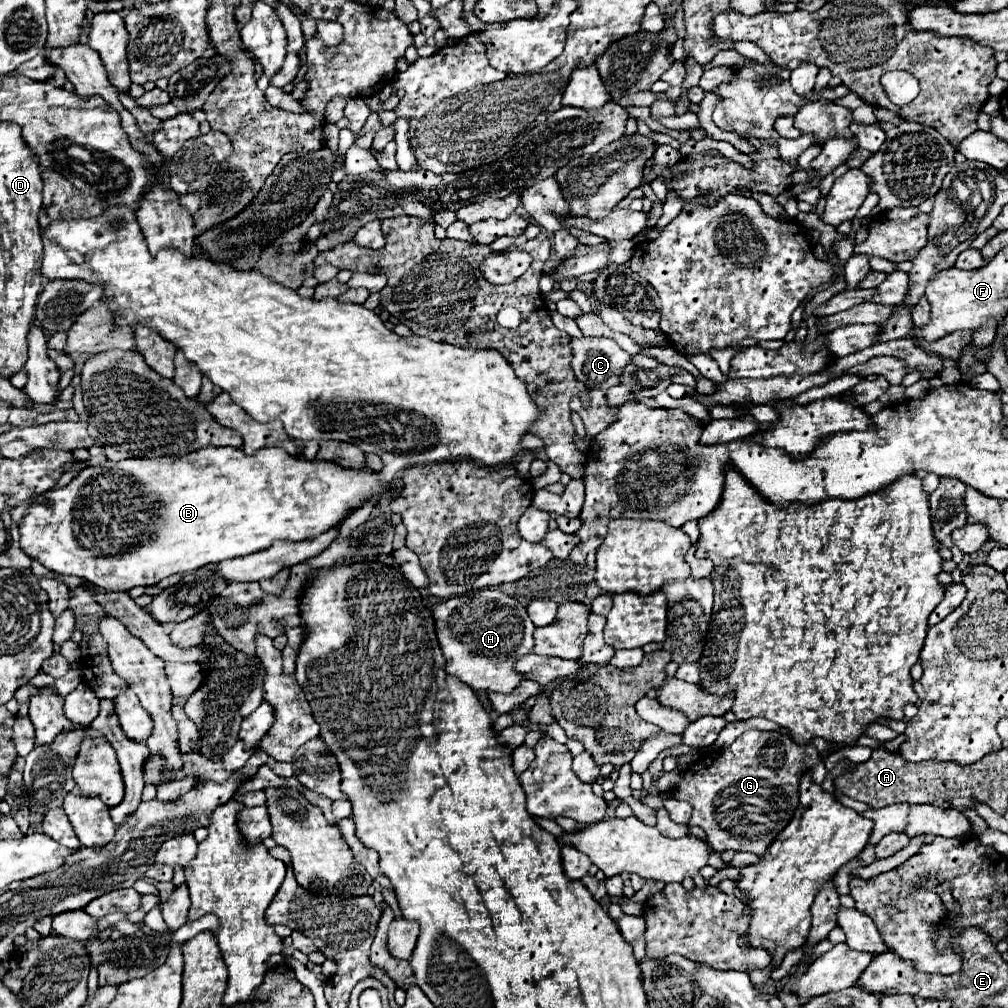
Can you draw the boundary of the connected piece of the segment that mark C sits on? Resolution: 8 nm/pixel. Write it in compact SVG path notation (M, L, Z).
M605 337L571 339L571 351L575 377L591 389L607 391L609 387L619 385L625 365L631 363L631 355L613 339Z

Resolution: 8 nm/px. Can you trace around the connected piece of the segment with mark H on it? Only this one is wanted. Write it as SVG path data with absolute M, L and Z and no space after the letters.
M481 589L463 597L445 599L433 605L431 611L449 675L455 675L473 691L489 689L495 693L511 693L523 681L523 675L515 673L513 665L531 653L535 625L517 599L497 589Z

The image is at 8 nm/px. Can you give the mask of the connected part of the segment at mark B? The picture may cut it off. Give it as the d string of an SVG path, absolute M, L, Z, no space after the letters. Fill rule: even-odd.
M203 447L199 451L187 453L183 457L157 457L157 459L123 459L123 461L105 461L103 465L89 465L83 469L69 485L61 489L51 491L51 505L49 503L33 503L21 523L19 523L19 535L21 535L21 549L31 557L37 559L43 567L61 573L61 575L75 575L81 577L97 587L103 587L107 591L131 591L133 587L147 587L163 581L165 577L171 577L175 573L195 571L209 563L219 563L233 557L251 555L257 551L263 551L271 545L275 539L289 539L289 541L303 541L321 535L323 531L339 525L351 511L359 509L371 495L379 497L395 497L399 489L381 489L379 485L379 473L367 473L367 471L353 471L343 469L329 461L307 461L303 457L291 457L283 449L259 449L255 455L245 455L241 449L235 447Z

